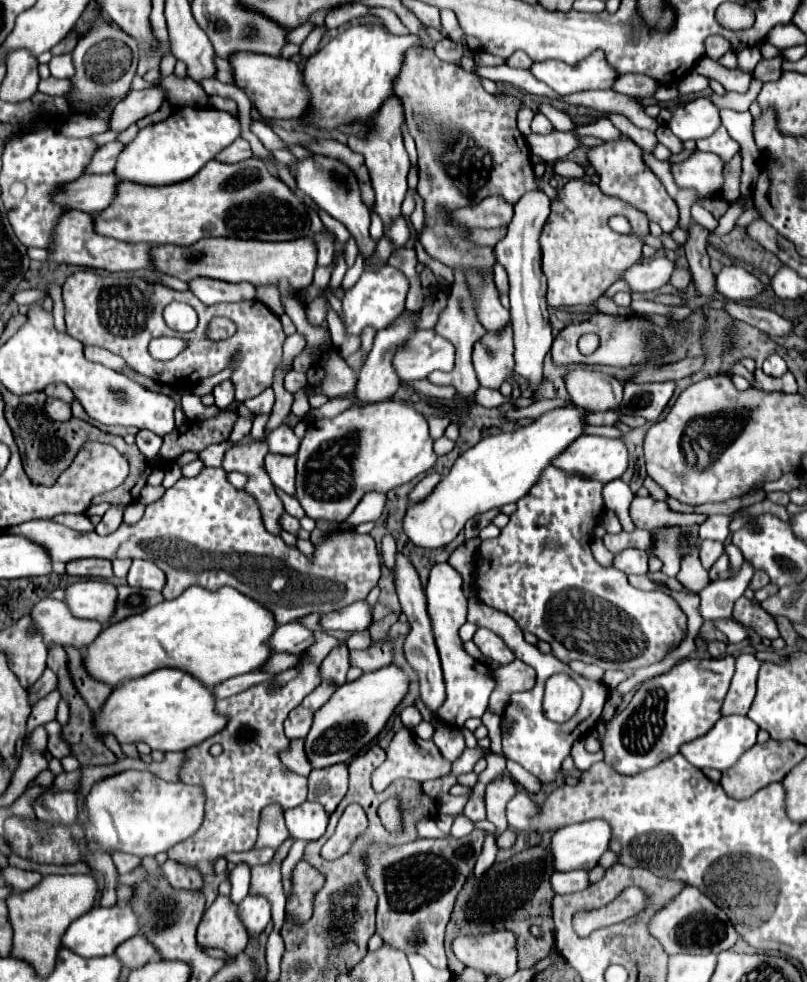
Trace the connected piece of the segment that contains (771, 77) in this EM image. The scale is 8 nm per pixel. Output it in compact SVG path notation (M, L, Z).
M774 57L774 59L762 59L756 69L754 69L754 77L766 81L776 81L782 75L782 57Z

